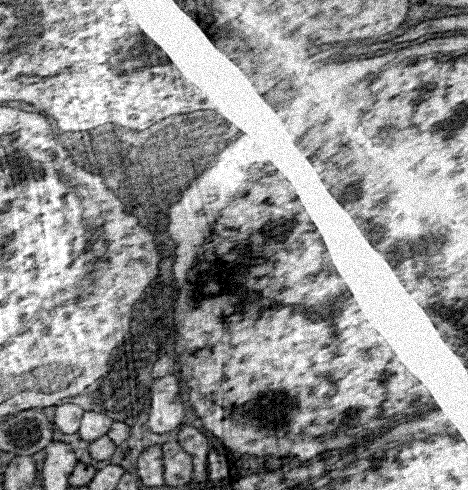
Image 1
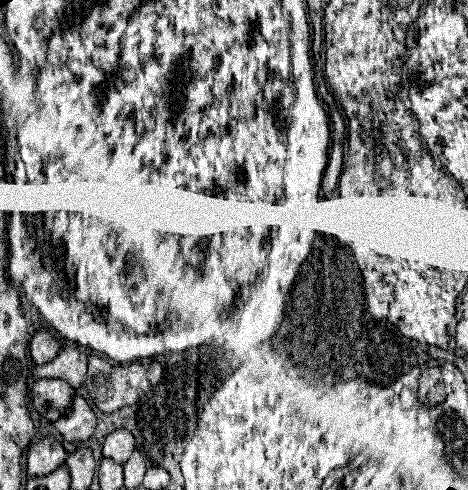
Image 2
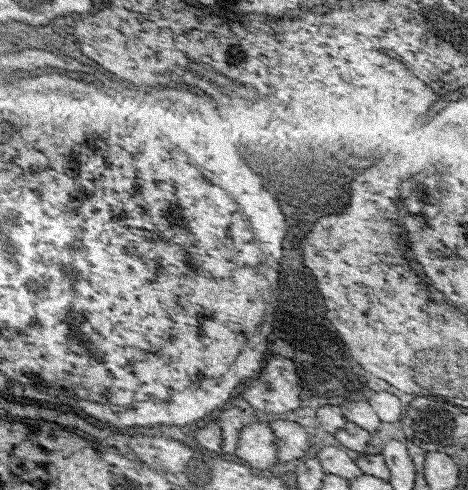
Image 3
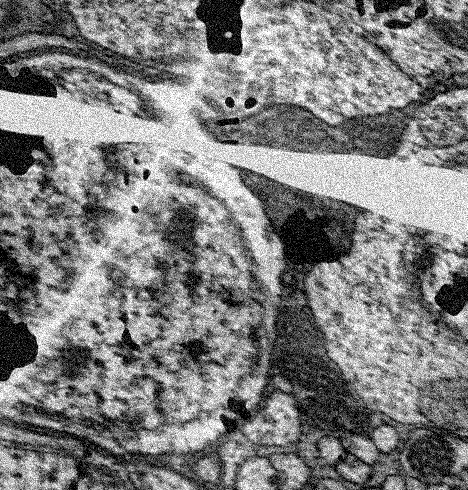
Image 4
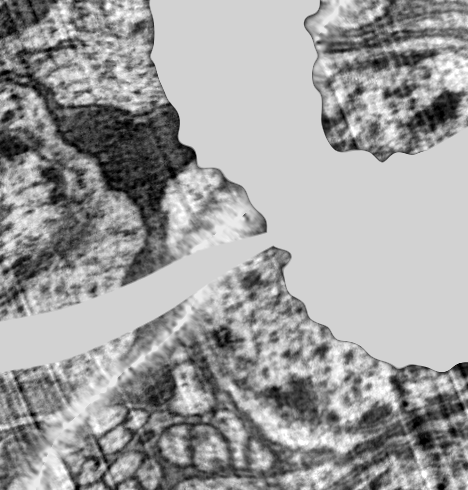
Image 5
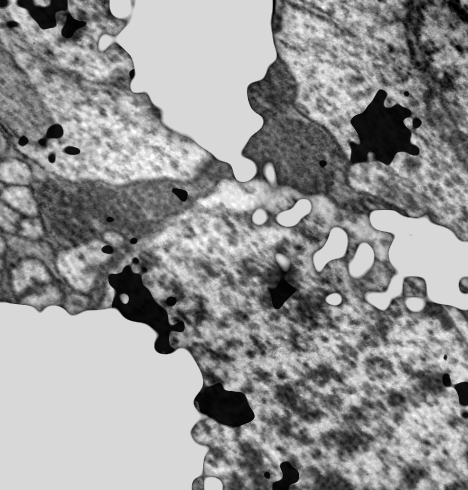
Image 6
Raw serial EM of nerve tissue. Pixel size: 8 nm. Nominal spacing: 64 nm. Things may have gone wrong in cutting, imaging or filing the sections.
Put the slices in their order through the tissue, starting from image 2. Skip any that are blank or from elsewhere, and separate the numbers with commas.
2, 4, 3, 6, 5, 1

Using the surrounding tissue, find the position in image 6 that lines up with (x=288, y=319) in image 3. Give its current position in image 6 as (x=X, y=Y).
(x=136, y=221)

